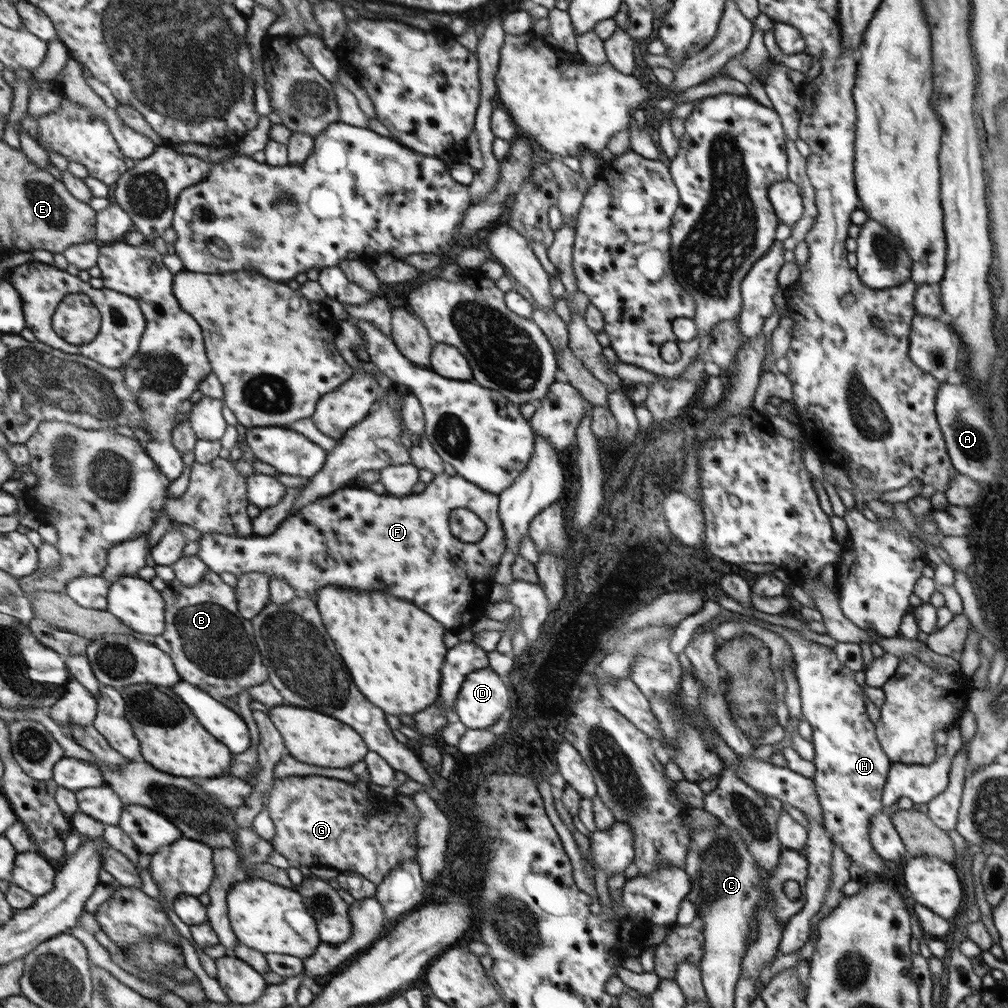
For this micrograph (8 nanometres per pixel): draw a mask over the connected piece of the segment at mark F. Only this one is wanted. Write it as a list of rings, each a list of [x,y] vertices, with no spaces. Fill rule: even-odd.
[[[442,472],[441,474],[435,474],[431,482],[428,482],[424,489],[420,493],[411,493],[402,497],[391,496],[387,494],[377,495],[364,485],[353,484],[345,486],[343,489],[336,490],[329,496],[318,498],[314,503],[308,504],[305,508],[302,508],[298,513],[289,516],[280,525],[279,528],[270,535],[254,535],[253,537],[238,537],[231,536],[225,533],[202,533],[201,538],[198,540],[199,550],[197,555],[205,564],[209,565],[210,570],[214,570],[221,574],[222,572],[231,572],[235,576],[241,576],[249,574],[250,572],[266,572],[270,574],[273,579],[279,578],[286,580],[297,593],[298,598],[311,598],[311,594],[315,592],[317,595],[325,586],[340,586],[341,588],[354,588],[354,590],[379,590],[379,592],[387,592],[391,596],[397,596],[397,598],[403,598],[411,604],[415,604],[417,608],[423,608],[423,612],[427,612],[429,616],[433,616],[435,620],[439,620],[439,624],[443,624],[445,628],[451,628],[453,626],[463,626],[463,624],[469,624],[473,620],[481,617],[487,604],[491,604],[489,596],[489,588],[493,587],[493,579],[489,580],[489,574],[491,574],[491,566],[497,565],[501,554],[503,554],[503,524],[500,518],[497,518],[497,496],[495,493],[489,494],[479,488],[476,484],[471,484],[471,481],[465,480],[462,476],[454,474],[453,476]],[[455,508],[464,508],[473,512],[479,517],[479,520],[483,521],[486,529],[482,538],[478,543],[463,543],[453,538],[451,531],[448,527],[448,516],[450,512]]]

